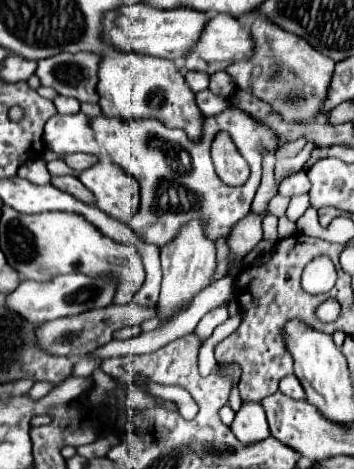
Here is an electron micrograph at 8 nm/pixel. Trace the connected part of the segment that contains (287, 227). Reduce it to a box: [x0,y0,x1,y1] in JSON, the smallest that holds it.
[278,216,296,240]

